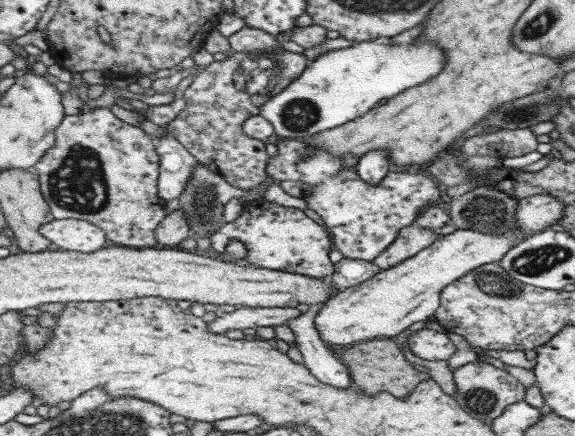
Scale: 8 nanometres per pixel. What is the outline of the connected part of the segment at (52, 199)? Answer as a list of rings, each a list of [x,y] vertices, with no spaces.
[[[95,107],[82,114],[66,115],[57,130],[55,148],[35,166],[42,193],[55,219],[88,220],[102,227],[114,245],[135,249],[158,247],[159,225],[168,215],[159,193],[161,159],[156,142],[147,132],[118,118],[109,107]]]

